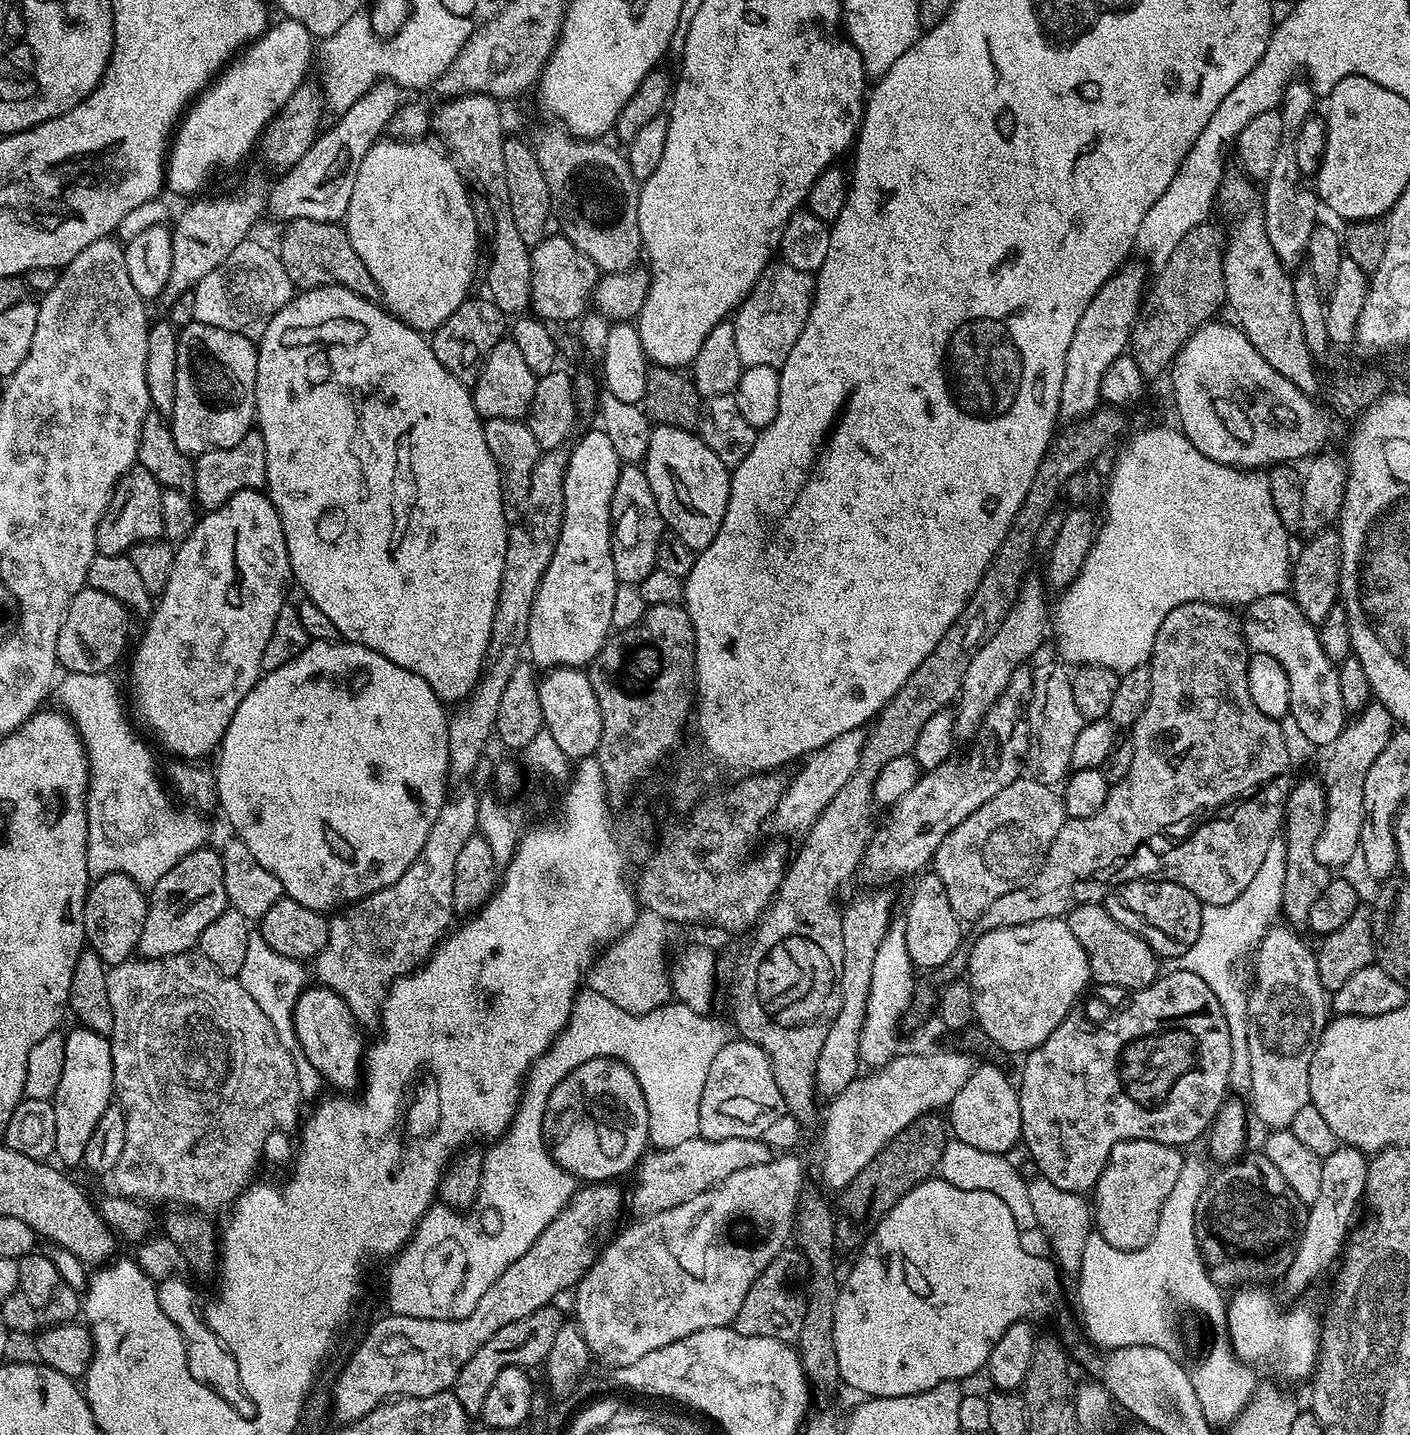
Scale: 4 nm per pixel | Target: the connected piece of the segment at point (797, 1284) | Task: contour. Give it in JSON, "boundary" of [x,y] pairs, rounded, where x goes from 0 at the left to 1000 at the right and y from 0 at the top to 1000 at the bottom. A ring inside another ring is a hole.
{"boundary":[[[557,869],[535,891],[535,896],[529,899],[529,905],[523,913],[521,925],[523,930],[535,932],[549,932],[557,935],[565,935],[567,933],[569,921],[572,918],[572,893],[573,891],[573,877],[564,869]]]}

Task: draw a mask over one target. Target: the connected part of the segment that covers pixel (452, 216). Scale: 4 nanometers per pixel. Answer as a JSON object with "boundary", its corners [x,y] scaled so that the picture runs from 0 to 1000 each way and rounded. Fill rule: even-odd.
{"boundary":[[[272,96],[264,101],[260,110],[257,110],[257,116],[251,127],[245,161],[248,171],[254,174],[254,180],[260,183],[260,188],[262,188],[262,194],[265,194],[268,199],[272,214],[294,231],[306,233],[322,219],[322,216],[325,216],[325,213],[328,213],[329,209],[333,208],[332,200],[338,190],[339,162],[335,137],[326,123],[327,118],[311,104],[301,100]]]}

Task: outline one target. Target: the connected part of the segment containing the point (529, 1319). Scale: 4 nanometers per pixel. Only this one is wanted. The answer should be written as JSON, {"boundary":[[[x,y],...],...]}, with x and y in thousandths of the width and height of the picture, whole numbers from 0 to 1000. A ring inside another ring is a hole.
{"boundary":[[[394,910],[382,911],[379,916],[373,916],[373,918],[367,918],[367,921],[362,921],[362,924],[356,924],[345,938],[339,938],[336,946],[328,952],[322,965],[322,971],[325,977],[332,984],[333,987],[340,987],[342,977],[345,977],[345,969],[353,961],[353,957],[360,953],[377,955],[377,953],[385,951],[386,947],[390,944],[390,938],[393,938],[393,932],[399,922],[397,914]]]}

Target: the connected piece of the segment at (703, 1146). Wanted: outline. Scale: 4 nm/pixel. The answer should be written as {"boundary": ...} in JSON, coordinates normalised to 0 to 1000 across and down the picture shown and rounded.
{"boundary":[[[495,791],[489,796],[484,796],[477,800],[469,800],[457,805],[450,815],[451,826],[447,828],[447,842],[452,845],[452,848],[463,847],[470,843],[475,843],[495,832],[511,825],[518,818],[523,818],[523,815],[529,815],[538,811],[544,811],[546,808],[546,801],[541,794],[530,794],[529,793],[512,793],[511,794],[501,794]]]}

